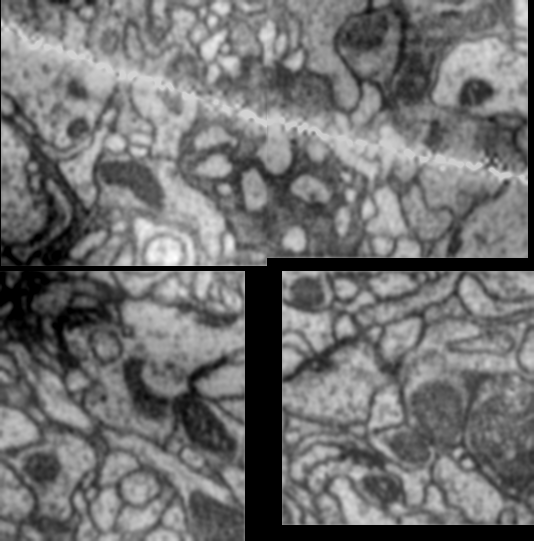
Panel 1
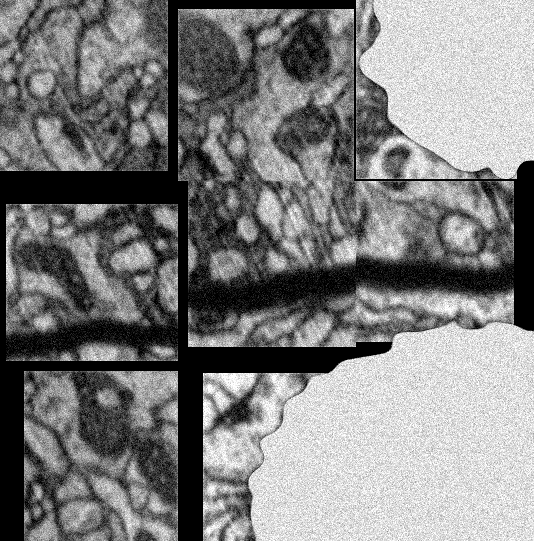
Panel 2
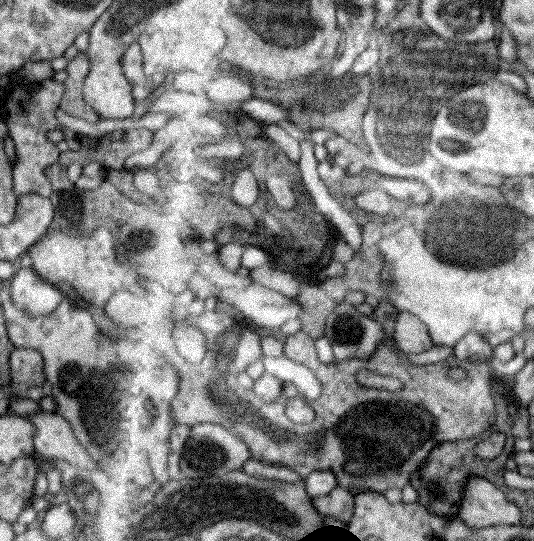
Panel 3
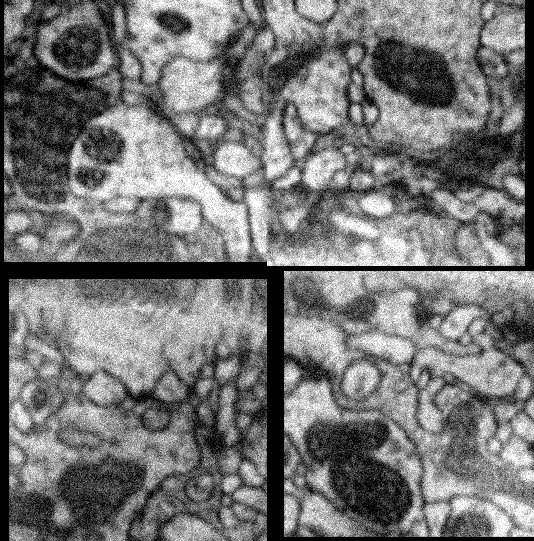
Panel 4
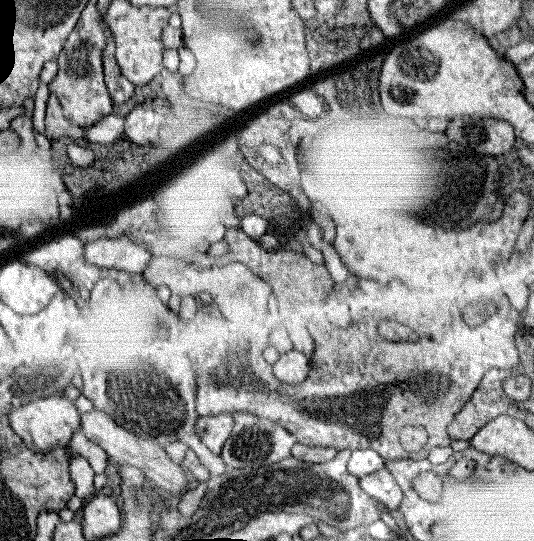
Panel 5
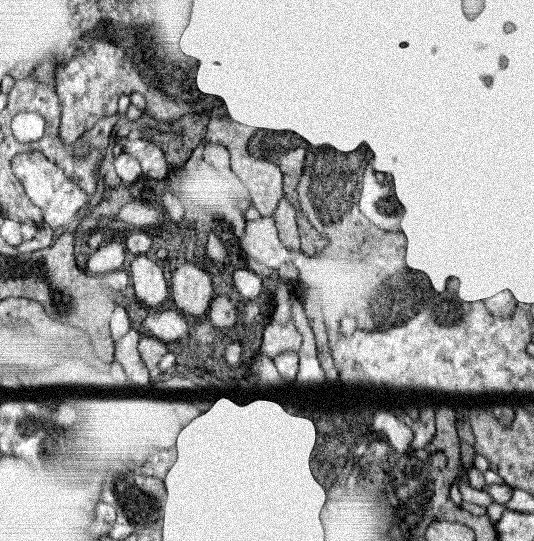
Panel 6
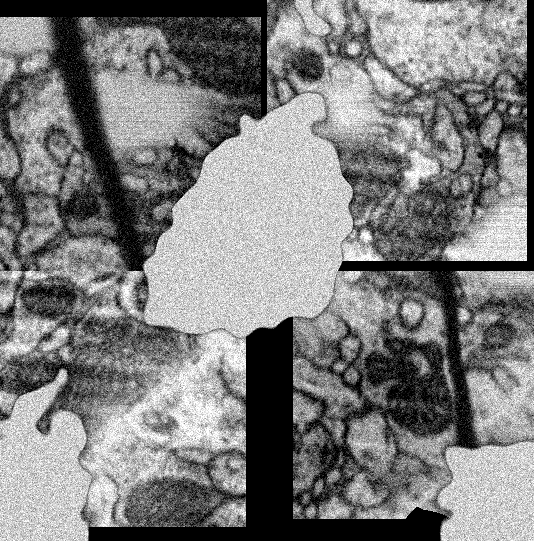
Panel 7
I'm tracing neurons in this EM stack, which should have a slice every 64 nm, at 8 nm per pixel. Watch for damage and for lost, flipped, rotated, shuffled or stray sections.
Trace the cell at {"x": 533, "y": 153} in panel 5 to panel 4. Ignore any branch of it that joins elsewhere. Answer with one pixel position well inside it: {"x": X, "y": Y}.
{"x": 230, "y": 341}

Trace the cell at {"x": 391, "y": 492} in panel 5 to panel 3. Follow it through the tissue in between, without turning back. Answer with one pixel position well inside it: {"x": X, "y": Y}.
{"x": 340, "y": 503}

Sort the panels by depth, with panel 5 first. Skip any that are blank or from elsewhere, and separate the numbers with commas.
5, 4, 3, 7, 6, 2, 1

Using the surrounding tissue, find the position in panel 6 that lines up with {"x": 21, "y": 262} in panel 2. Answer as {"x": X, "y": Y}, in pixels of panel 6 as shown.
{"x": 0, "y": 272}

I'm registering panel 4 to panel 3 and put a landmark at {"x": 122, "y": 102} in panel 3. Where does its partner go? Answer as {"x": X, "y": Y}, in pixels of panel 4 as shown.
{"x": 285, "y": 166}

